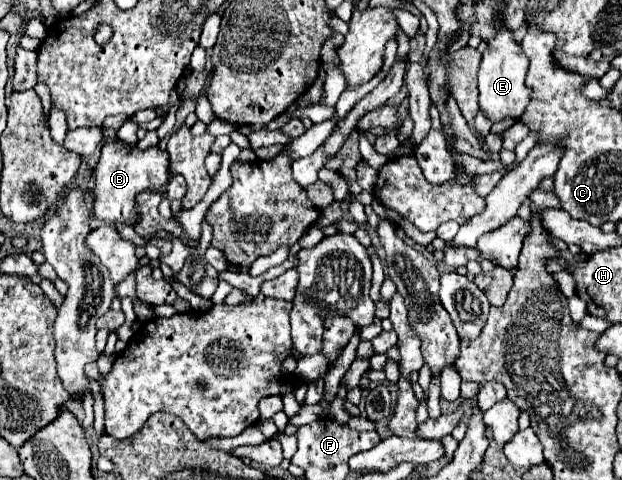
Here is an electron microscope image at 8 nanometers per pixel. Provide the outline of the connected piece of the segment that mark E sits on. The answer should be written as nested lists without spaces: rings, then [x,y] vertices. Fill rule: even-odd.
[[[502,23],[494,37],[486,41],[486,51],[482,53],[482,63],[478,71],[478,89],[480,89],[480,109],[486,111],[488,119],[492,123],[504,119],[504,117],[516,117],[522,115],[524,107],[528,105],[528,87],[524,87],[524,79],[528,73],[528,57],[524,55],[520,43],[514,41],[514,35],[510,29],[506,29]]]

